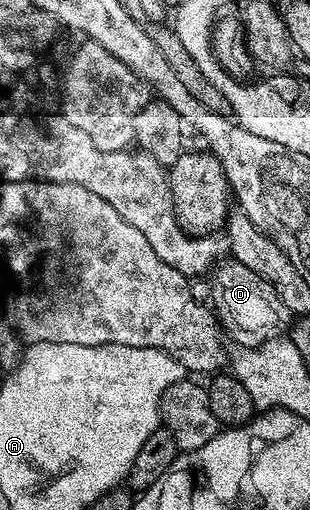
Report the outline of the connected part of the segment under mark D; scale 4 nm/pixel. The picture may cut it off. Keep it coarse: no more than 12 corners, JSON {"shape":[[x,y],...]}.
{"shape":[[235,261],[215,268],[223,334],[260,347],[290,327],[270,281]]}

